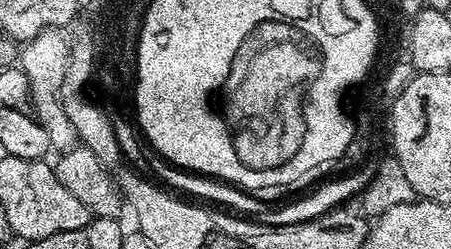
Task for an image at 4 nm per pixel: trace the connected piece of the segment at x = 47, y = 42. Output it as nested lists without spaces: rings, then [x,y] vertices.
[[[59,28],[42,30],[37,36],[22,43],[17,59],[18,69],[22,70],[23,75],[29,80],[31,103],[37,120],[41,120],[41,128],[49,132],[51,150],[55,152],[69,150],[77,142],[73,123],[69,121],[69,116],[65,116],[59,91],[61,84],[65,81],[65,64],[69,53],[69,45],[67,46],[66,40],[63,39],[63,34],[64,31]]]

